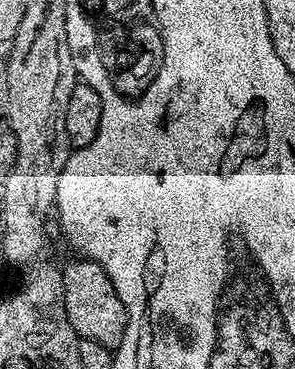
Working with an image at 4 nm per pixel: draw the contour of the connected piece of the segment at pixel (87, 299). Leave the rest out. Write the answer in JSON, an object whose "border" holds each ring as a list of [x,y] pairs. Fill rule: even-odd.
{"border":[[[88,258],[74,261],[62,267],[65,312],[69,324],[73,324],[73,332],[80,338],[97,340],[97,344],[114,352],[118,350],[125,336],[127,327],[125,304],[121,304],[121,296],[117,296],[113,280],[109,280],[107,273],[96,262],[91,262]]]}

